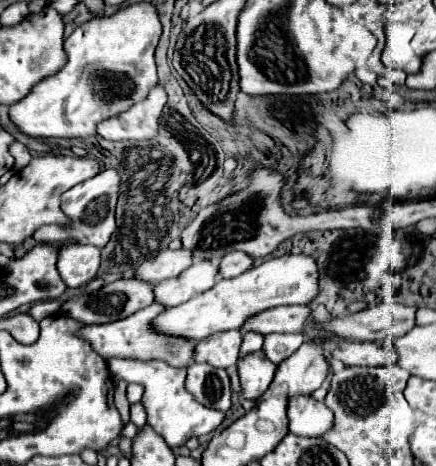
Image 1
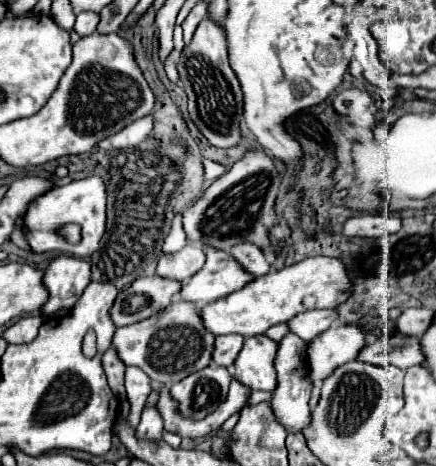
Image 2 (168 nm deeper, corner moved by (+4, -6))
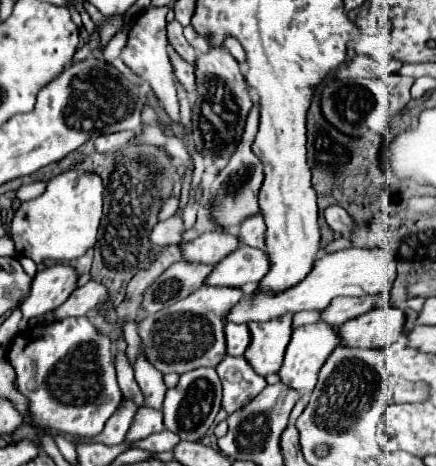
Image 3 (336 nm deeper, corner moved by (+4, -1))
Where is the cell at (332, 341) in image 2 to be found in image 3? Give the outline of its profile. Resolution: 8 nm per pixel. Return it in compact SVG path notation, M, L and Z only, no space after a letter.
M379 307L337 327L341 347L389 347L403 333L405 315L395 307Z

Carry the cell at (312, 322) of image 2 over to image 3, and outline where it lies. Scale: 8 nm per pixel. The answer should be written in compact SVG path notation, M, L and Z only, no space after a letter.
M389 293L385 295L369 295L369 297L335 297L331 301L331 305L327 305L323 311L321 311L321 321L325 321L327 325L331 327L339 327L343 325L345 321L353 319L353 317L359 317L363 315L365 311L369 311L375 301L383 301L387 303L389 301Z

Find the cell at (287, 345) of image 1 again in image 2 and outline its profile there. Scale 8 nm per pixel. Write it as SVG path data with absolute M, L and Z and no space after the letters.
M287 334L279 342L279 350L275 356L275 370L277 370L277 388L273 390L273 412L279 418L279 422L289 430L289 432L301 432L303 426L309 424L309 398L313 390L313 382L309 378L309 368L307 368L307 342L303 342L297 334Z

